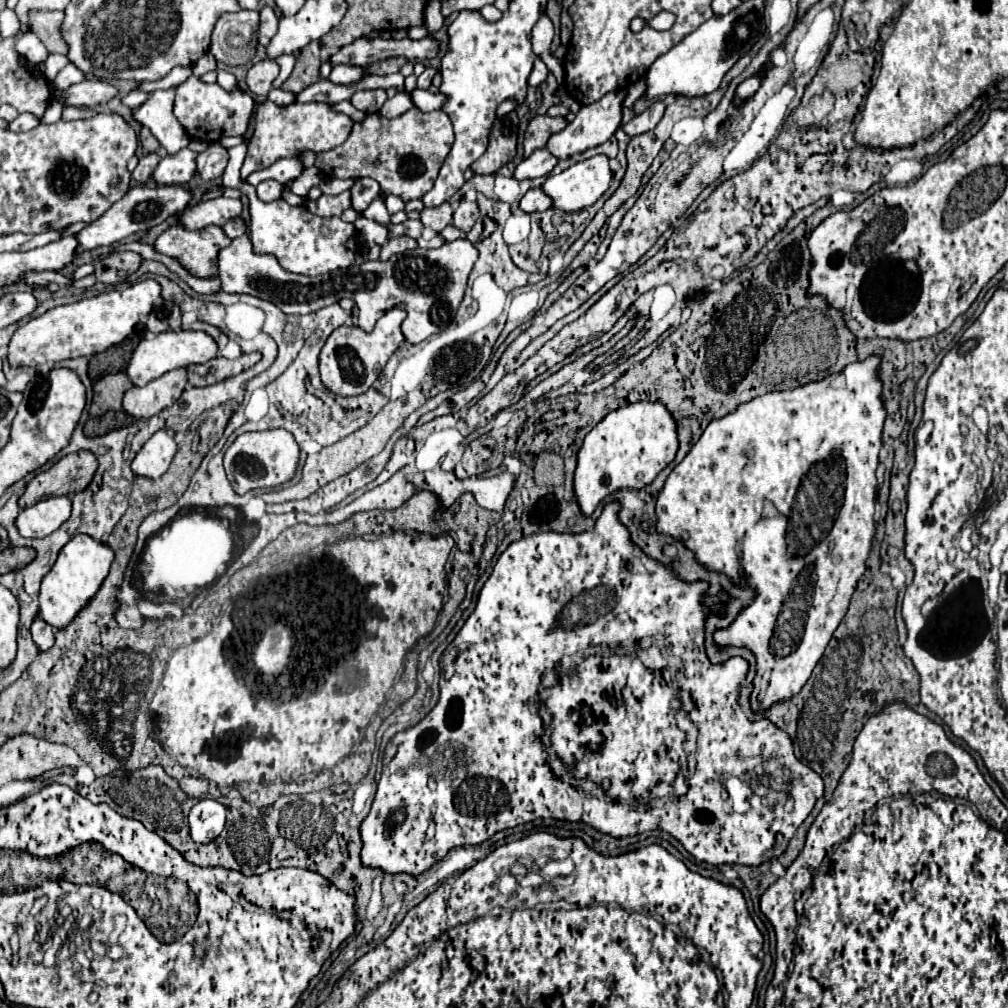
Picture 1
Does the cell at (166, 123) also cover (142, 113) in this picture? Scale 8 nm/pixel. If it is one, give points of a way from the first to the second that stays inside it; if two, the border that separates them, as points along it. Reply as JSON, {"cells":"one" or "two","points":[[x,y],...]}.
{"cells":"one","points":[[158,120]]}

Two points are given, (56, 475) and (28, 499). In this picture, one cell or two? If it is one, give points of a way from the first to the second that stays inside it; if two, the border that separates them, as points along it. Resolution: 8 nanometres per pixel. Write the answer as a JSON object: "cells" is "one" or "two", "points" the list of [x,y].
{"cells":"one","points":[[43,487]]}

